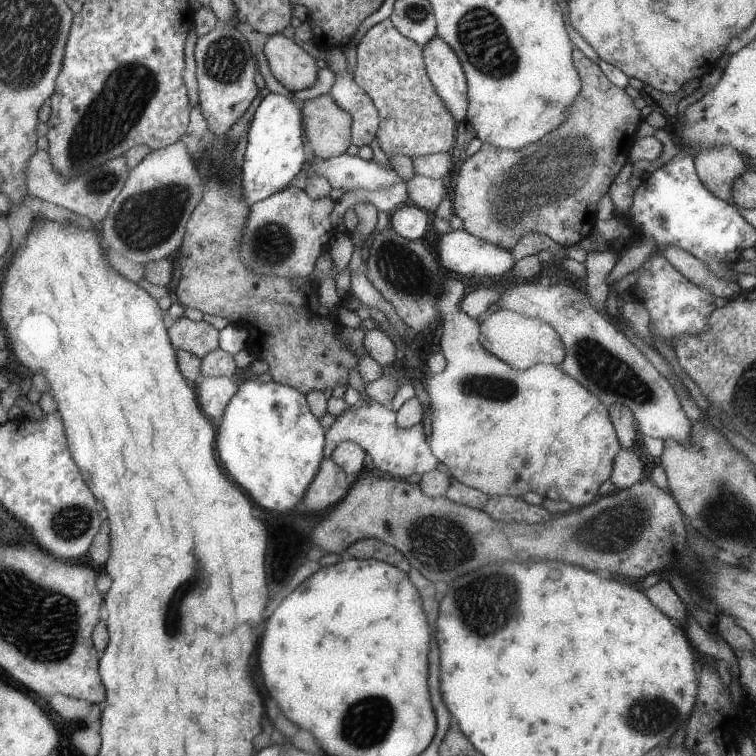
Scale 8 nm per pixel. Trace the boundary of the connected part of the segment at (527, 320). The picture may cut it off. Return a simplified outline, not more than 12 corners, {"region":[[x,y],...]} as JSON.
{"region":[[506,308],[481,323],[481,343],[516,370],[566,358],[557,330]]}

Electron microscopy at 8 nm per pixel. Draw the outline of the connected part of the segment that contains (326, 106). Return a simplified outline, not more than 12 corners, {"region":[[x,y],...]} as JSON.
{"region":[[331,93],[301,103],[317,158],[346,153],[353,116]]}

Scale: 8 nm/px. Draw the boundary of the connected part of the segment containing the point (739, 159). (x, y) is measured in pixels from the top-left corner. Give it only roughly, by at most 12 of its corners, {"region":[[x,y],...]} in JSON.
{"region":[[732,146],[694,153],[697,175],[716,198],[733,203],[744,156]]}

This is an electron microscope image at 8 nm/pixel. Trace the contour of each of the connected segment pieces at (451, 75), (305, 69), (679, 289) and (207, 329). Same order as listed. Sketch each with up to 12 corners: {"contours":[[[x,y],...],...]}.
{"contours":[[[445,39],[424,46],[426,70],[450,114],[469,110],[468,76]],[[283,33],[262,51],[288,92],[310,88],[316,59]],[[662,253],[637,270],[636,300],[649,326],[676,336],[710,328],[716,296]],[[186,317],[170,326],[176,350],[204,358],[219,346],[219,330]]]}

